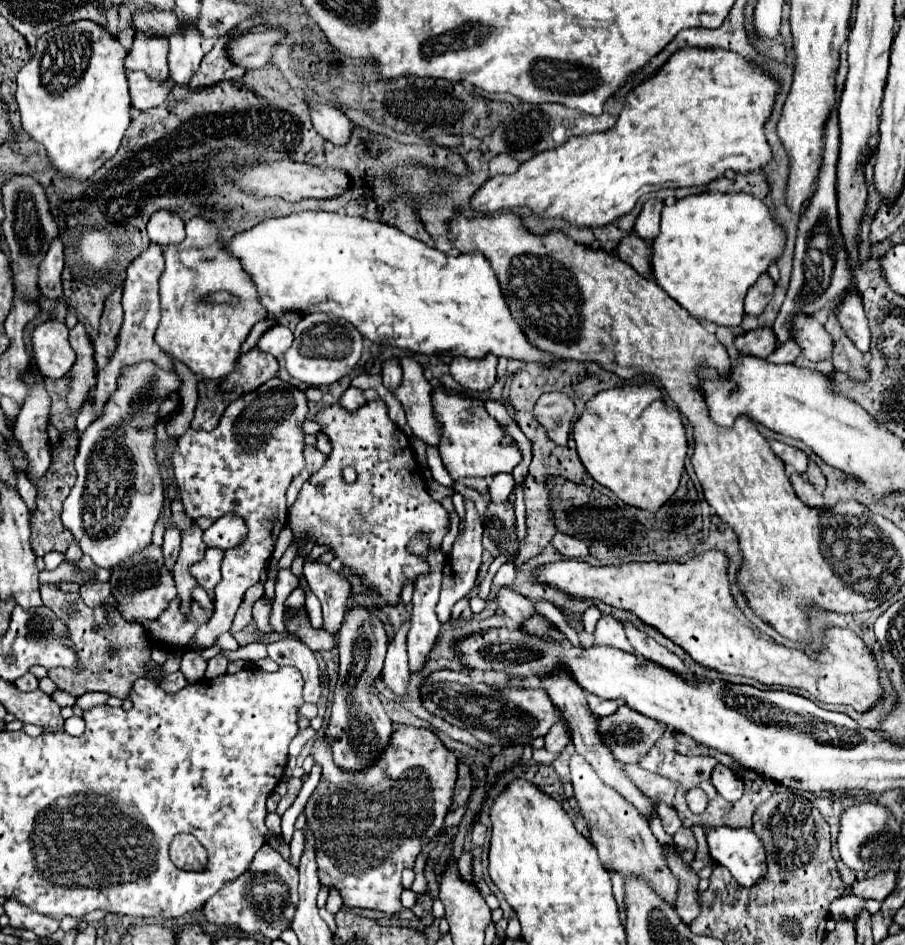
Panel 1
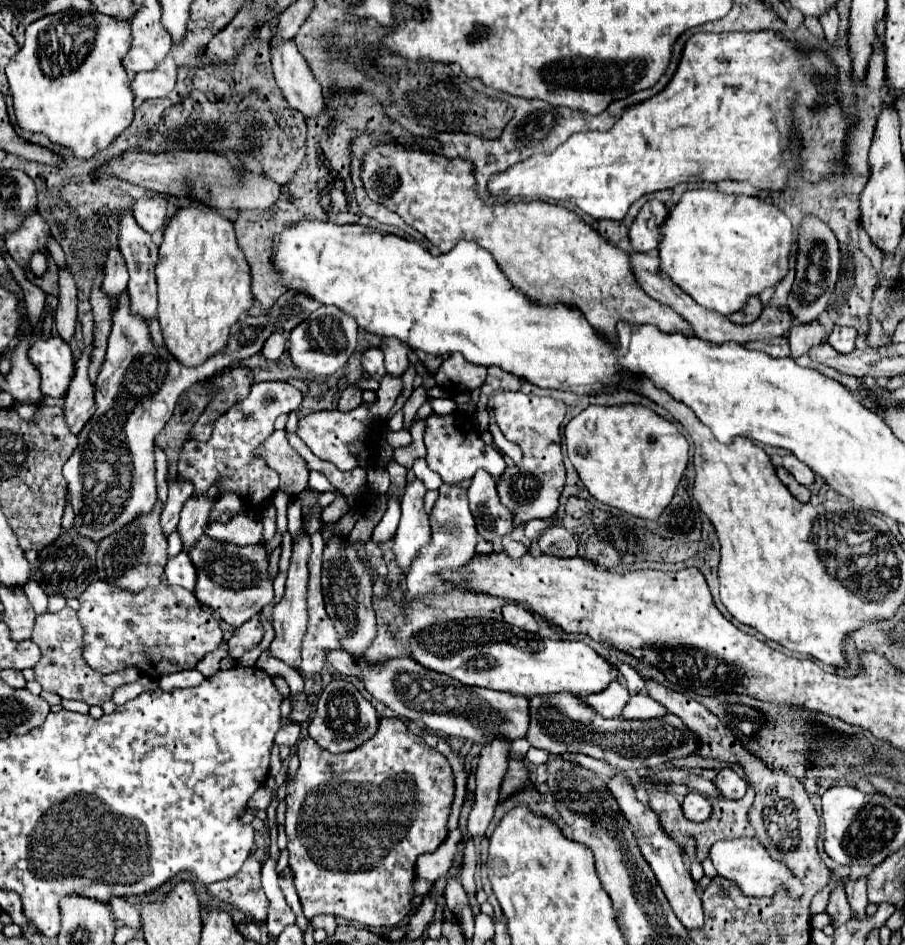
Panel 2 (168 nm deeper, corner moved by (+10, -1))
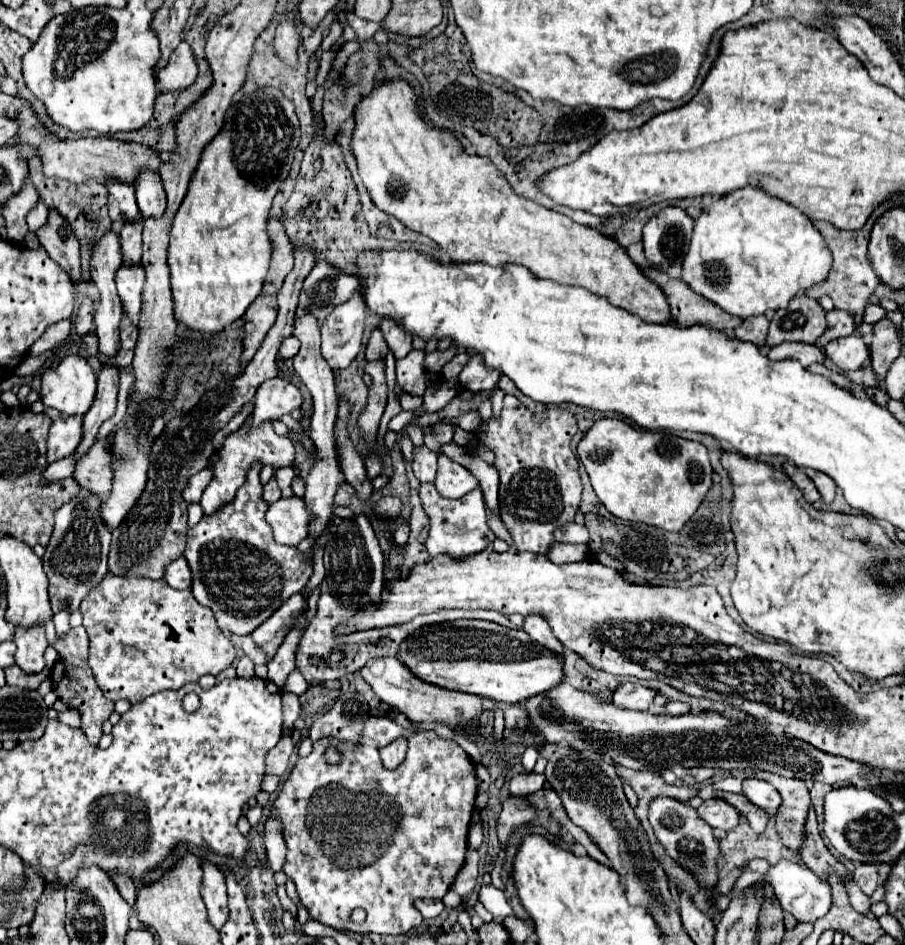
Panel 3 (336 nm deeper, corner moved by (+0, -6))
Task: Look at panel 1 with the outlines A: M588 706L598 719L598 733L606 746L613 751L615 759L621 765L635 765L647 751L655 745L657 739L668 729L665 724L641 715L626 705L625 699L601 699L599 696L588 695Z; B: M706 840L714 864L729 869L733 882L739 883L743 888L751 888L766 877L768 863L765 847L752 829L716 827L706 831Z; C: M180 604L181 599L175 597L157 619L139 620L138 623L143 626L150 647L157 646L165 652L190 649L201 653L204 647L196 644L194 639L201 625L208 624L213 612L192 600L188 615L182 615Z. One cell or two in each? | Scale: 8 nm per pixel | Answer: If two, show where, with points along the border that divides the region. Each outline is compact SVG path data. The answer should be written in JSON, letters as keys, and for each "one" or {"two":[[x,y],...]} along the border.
{"A":{"two":[[625,705],[621,705],[613,713],[601,716],[598,719]]},"B":"one","C":"one"}

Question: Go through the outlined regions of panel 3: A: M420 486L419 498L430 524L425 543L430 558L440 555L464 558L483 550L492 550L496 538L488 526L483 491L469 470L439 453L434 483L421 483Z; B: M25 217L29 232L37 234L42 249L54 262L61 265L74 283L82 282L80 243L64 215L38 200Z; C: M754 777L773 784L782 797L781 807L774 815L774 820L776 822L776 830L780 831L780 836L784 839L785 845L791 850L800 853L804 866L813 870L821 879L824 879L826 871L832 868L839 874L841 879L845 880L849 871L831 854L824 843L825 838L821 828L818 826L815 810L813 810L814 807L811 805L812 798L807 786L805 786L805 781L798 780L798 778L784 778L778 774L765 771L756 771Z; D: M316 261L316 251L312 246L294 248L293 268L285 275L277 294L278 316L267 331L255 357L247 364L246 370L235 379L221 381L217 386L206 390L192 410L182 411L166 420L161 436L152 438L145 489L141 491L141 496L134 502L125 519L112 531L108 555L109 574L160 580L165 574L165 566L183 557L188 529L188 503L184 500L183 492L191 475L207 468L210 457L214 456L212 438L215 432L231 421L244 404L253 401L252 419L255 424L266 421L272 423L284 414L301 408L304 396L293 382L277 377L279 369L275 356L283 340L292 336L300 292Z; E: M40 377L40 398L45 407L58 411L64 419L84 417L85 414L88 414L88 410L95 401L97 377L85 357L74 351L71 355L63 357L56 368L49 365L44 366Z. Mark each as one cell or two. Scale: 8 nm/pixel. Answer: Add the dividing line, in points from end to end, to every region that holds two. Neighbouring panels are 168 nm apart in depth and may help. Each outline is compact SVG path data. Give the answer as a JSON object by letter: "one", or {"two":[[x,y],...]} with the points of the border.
{"A":{"two":[[434,483],[434,487],[441,495],[450,498],[458,498],[470,489],[479,487]]},"B":{"two":[[50,208],[47,212],[46,222],[34,232]]},"C":{"two":[[810,804],[801,830],[800,852]]},"D":{"two":[[276,377],[265,379],[256,388],[253,400]]},"E":"one"}

